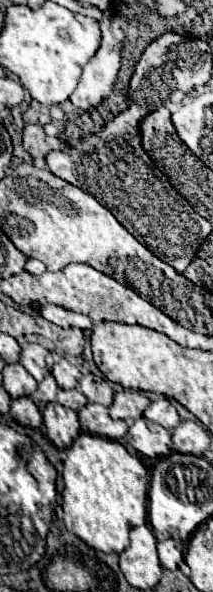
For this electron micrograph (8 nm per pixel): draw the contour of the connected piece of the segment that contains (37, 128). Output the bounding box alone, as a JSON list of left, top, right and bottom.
[24,125,64,157]

